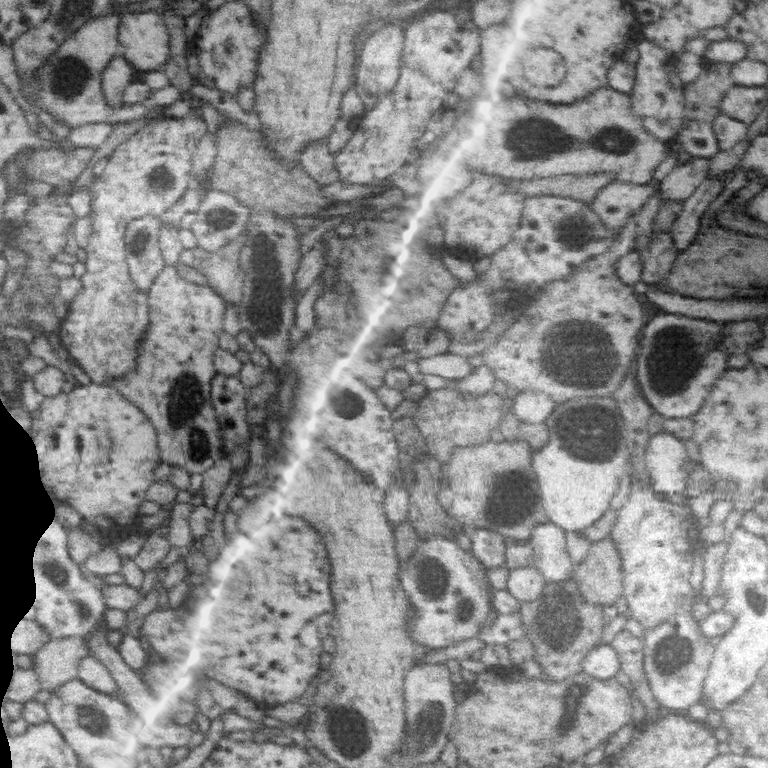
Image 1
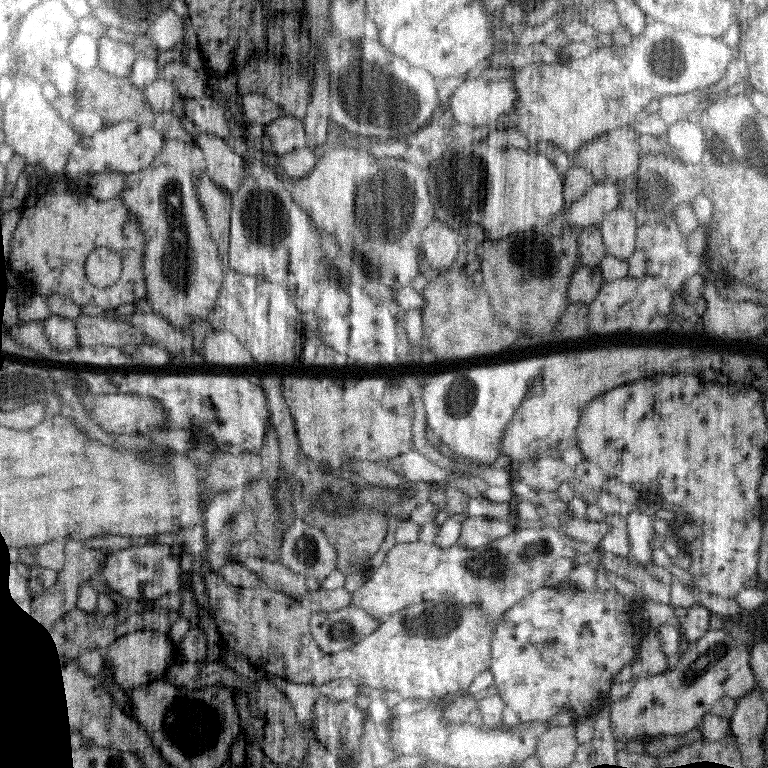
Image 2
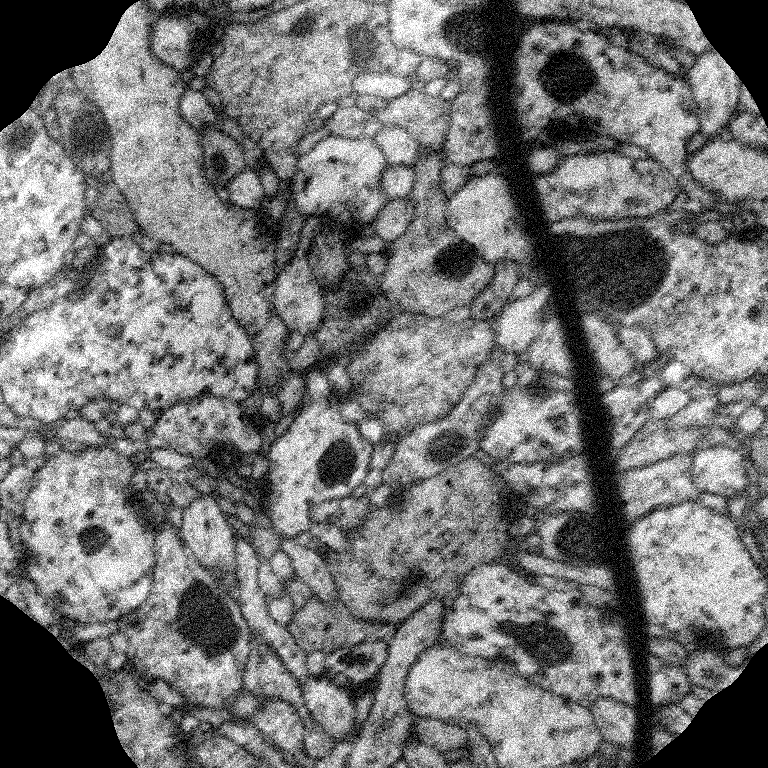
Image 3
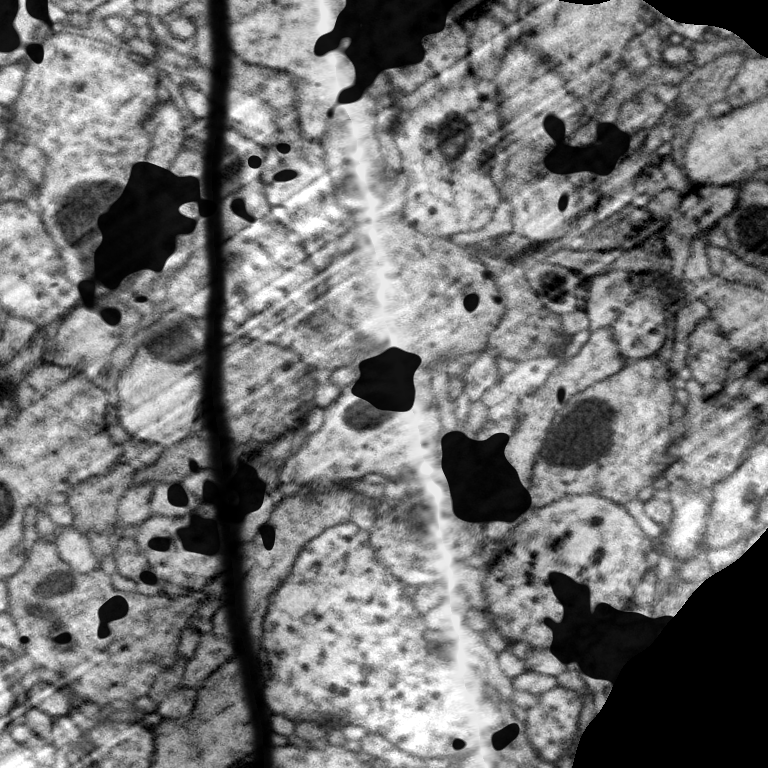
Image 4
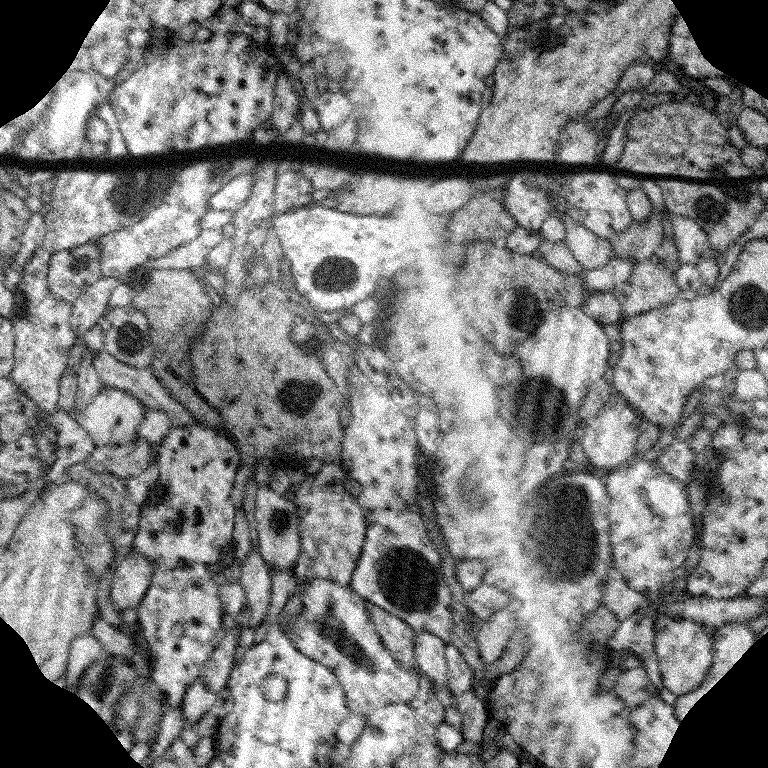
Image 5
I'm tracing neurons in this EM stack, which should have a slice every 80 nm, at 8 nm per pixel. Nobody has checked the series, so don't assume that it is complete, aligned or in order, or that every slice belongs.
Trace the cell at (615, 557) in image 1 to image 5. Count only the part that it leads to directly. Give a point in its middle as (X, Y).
(651, 285)

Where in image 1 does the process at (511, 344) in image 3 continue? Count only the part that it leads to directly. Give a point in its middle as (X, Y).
(532, 408)

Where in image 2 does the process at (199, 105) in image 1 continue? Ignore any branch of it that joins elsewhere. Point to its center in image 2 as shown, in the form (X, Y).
(70, 637)

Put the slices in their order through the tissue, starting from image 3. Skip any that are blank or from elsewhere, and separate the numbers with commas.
3, 4, 5, 2, 1

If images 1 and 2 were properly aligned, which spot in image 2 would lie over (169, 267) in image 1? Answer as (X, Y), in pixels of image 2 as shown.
(364, 598)

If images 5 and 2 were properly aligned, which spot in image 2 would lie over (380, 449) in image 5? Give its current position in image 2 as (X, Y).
(355, 318)

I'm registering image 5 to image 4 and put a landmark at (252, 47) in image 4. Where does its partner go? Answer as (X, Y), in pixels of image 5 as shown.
(332, 683)

